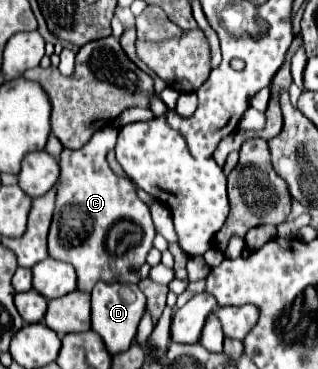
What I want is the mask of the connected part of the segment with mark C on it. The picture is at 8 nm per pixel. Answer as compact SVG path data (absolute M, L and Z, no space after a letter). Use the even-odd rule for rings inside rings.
M109 124L97 130L83 148L79 150L65 148L59 158L61 186L57 192L57 206L49 230L49 256L73 264L77 270L77 288L85 292L91 292L91 288L99 280L137 284L139 268L145 262L147 252L153 248L155 226L149 208L137 198L131 180L115 176L105 160L107 152L115 146L115 140L117 140L117 128ZM123 220L139 226L141 240L135 246L127 246L125 250L119 250L117 246L111 250L107 244L109 230ZM71 230L91 230L91 232L89 238L83 238L79 242L73 240Z

